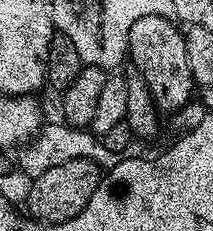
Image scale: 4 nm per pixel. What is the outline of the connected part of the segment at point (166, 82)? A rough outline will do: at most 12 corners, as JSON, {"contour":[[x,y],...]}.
{"contour":[[143,16],[128,32],[129,61],[159,111],[196,90],[177,21]]}

